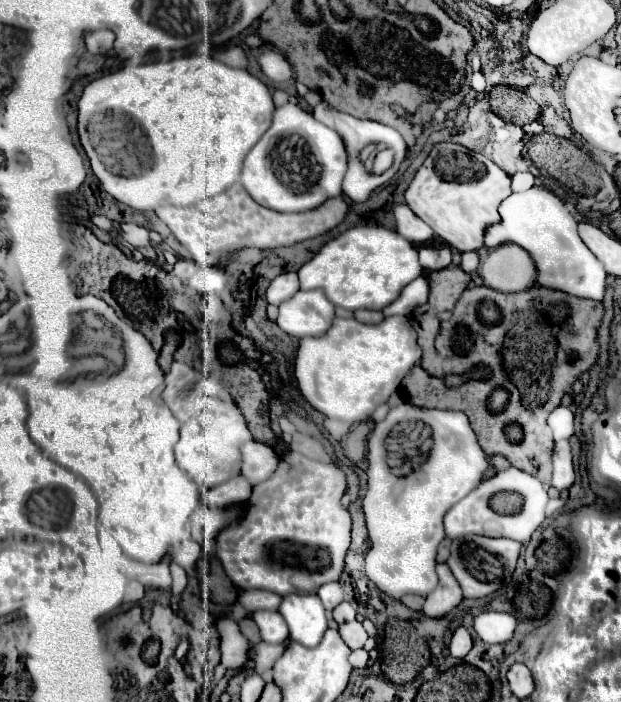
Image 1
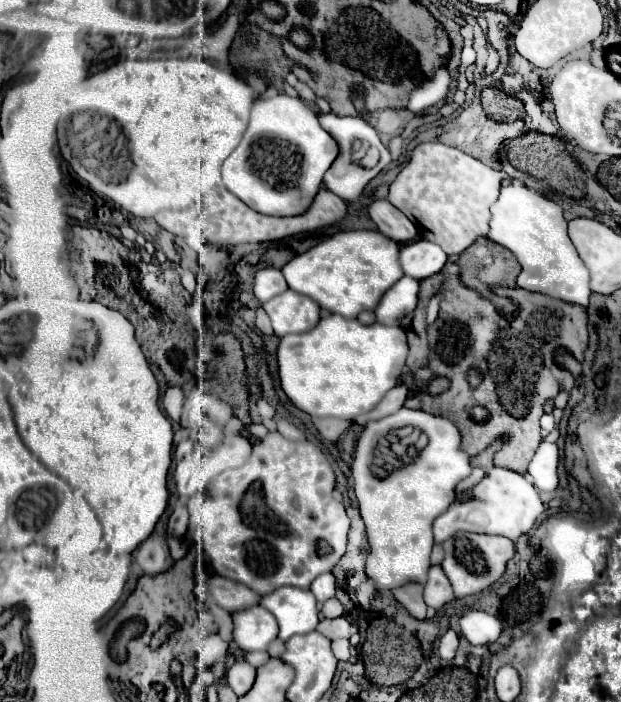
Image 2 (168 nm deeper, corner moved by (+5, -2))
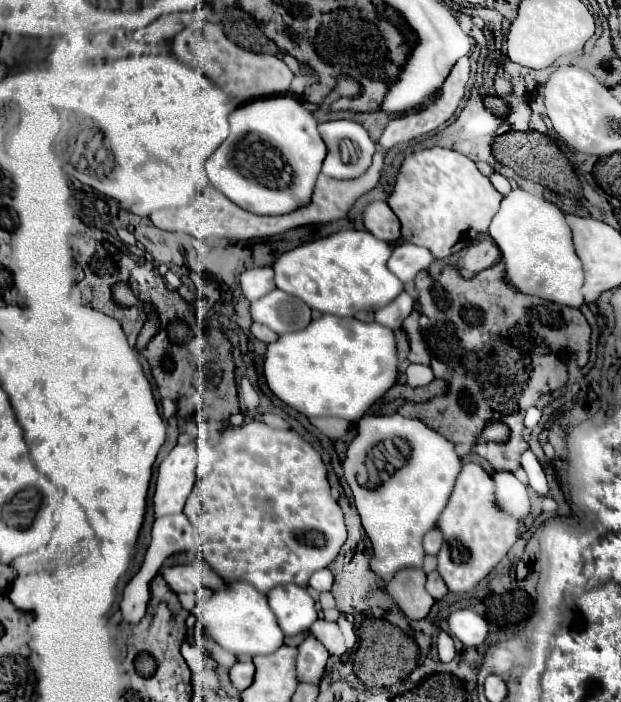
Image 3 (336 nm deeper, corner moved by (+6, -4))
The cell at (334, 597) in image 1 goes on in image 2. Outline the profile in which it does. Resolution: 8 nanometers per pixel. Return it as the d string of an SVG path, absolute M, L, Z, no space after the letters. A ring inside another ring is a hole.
M321 574L319 578L315 578L315 582L311 584L311 592L315 594L317 602L325 602L329 598L335 596L335 576L333 574Z

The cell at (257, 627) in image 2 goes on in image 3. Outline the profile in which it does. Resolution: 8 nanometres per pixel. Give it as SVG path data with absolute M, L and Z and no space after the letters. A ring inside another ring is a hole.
M226 582L226 590L198 590L196 606L192 614L198 620L198 628L206 632L218 646L232 654L272 654L282 646L284 634L276 622L276 614L270 610L262 592L254 590L248 582Z

